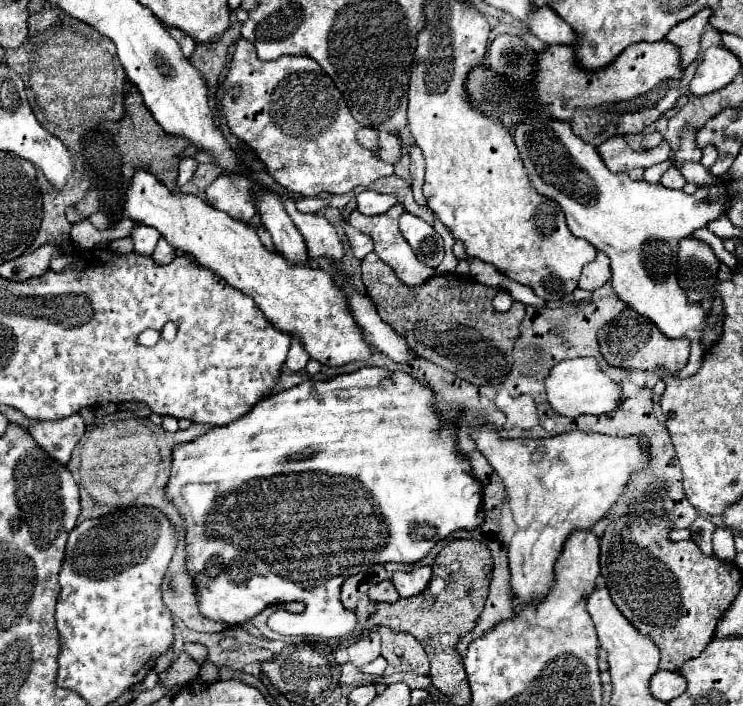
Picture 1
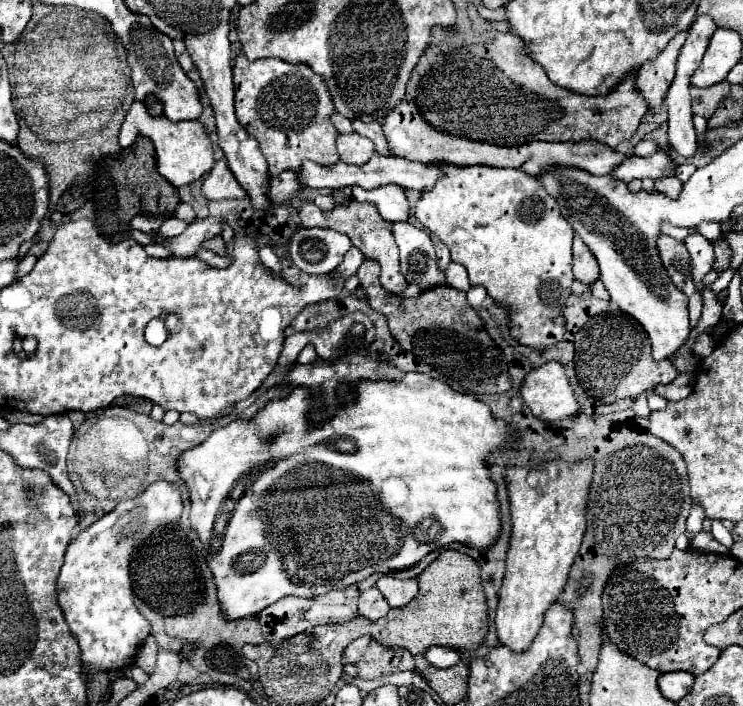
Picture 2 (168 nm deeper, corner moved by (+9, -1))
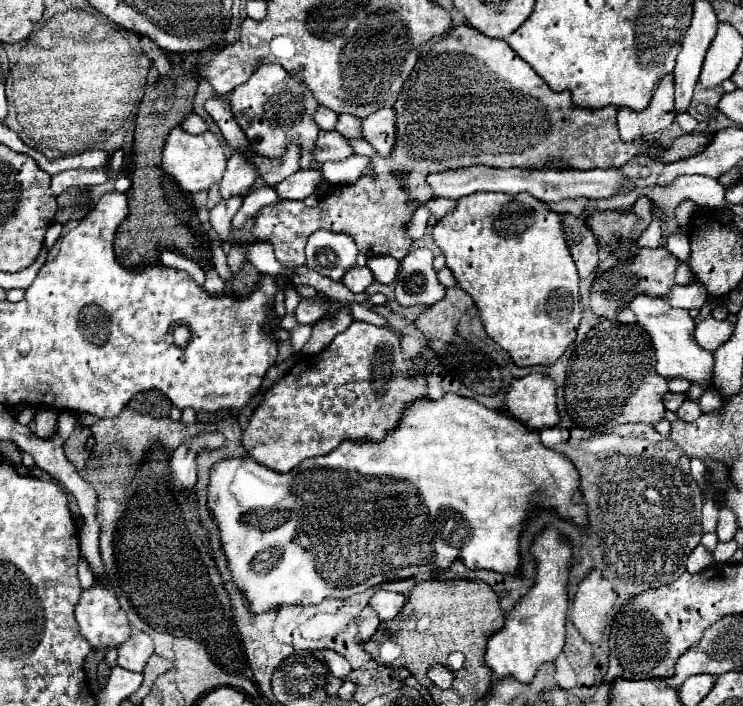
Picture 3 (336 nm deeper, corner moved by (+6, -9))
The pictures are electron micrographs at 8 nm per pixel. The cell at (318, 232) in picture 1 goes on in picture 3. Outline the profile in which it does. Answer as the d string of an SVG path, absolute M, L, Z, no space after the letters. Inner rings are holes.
M317 230L309 236L305 254L307 268L333 280L341 280L345 272L355 266L359 250L347 234Z

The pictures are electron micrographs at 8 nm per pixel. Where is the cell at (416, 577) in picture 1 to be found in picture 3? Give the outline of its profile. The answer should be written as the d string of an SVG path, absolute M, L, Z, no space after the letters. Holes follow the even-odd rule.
M379 590L375 592L375 596L371 598L371 606L377 610L381 620L393 620L393 616L403 608L405 604L405 596L399 592L387 592L387 590Z

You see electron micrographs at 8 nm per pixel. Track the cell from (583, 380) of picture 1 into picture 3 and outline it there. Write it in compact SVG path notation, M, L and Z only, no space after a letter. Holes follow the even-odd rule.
M529 374L513 380L507 390L507 414L531 430L557 426L561 416L557 410L555 380L545 374Z

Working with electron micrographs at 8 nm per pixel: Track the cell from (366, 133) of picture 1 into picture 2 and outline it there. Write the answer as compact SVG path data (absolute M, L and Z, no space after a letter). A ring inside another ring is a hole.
M336 110L330 114L330 120L332 120L332 124L336 126L336 130L338 132L354 132L352 130L352 122L346 118L346 116L342 116L342 114L336 114Z

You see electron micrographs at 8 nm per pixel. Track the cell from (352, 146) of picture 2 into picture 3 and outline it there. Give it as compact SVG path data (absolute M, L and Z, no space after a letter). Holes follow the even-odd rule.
M323 132L319 134L317 140L317 150L315 150L315 158L317 162L343 162L347 158L351 158L353 146L349 144L349 140L339 134L339 132Z

